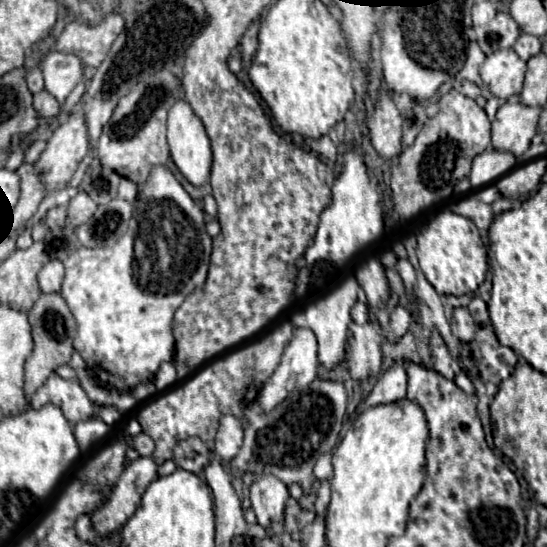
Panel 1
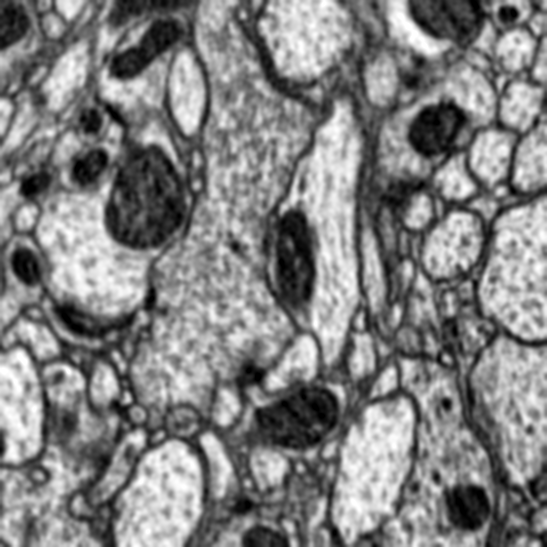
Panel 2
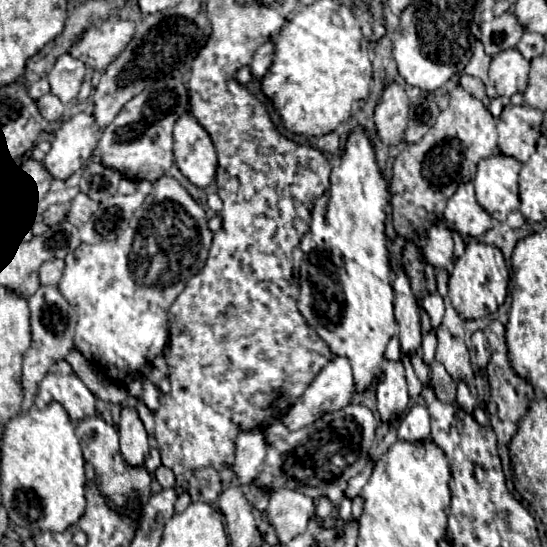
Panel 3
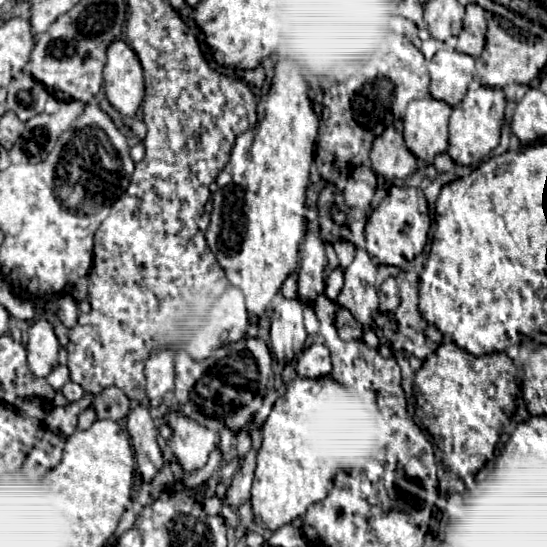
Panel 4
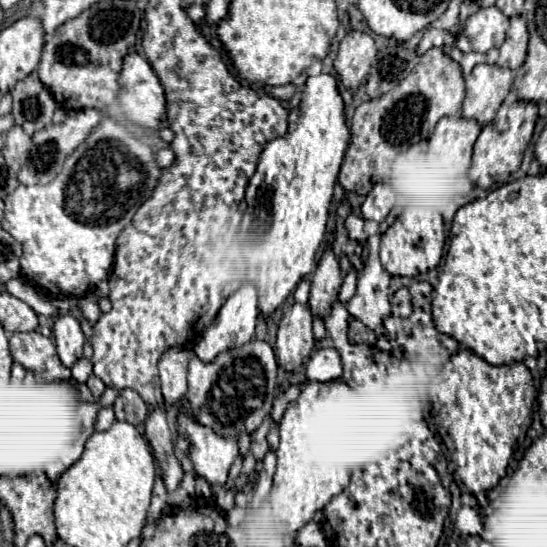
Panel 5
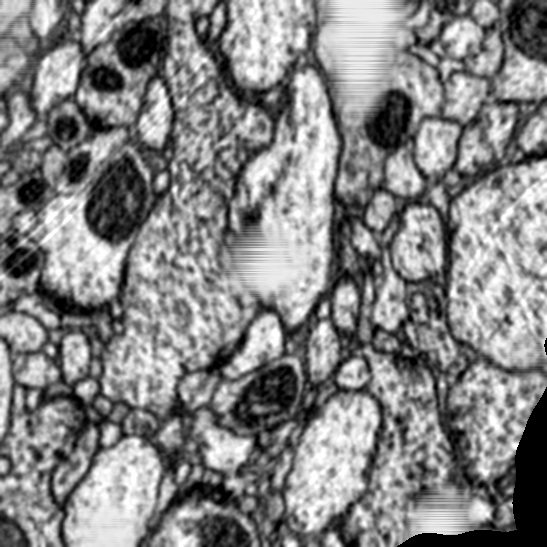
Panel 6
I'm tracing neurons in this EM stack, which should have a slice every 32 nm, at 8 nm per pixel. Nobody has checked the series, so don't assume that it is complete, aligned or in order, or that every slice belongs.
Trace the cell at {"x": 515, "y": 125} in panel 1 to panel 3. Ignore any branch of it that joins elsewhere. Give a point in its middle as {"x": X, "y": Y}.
{"x": 519, "y": 127}

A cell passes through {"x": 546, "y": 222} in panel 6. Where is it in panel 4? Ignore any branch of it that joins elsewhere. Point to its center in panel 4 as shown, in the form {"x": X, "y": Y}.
{"x": 489, "y": 280}

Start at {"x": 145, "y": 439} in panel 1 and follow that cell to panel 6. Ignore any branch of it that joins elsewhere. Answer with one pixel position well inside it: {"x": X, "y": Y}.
{"x": 104, "y": 406}

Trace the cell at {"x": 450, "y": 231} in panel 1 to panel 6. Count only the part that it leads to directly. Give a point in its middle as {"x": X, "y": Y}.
{"x": 419, "y": 248}

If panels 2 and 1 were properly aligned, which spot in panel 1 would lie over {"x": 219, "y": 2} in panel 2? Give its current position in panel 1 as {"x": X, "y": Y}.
{"x": 206, "y": 53}

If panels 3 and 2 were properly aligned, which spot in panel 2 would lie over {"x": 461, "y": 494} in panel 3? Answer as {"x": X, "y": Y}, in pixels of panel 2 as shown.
{"x": 425, "y": 435}

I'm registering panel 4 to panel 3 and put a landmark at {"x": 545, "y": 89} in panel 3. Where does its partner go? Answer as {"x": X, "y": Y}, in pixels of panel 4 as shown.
{"x": 479, "y": 35}

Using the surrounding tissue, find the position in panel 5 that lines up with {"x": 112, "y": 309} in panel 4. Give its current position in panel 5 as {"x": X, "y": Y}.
{"x": 131, "y": 309}

